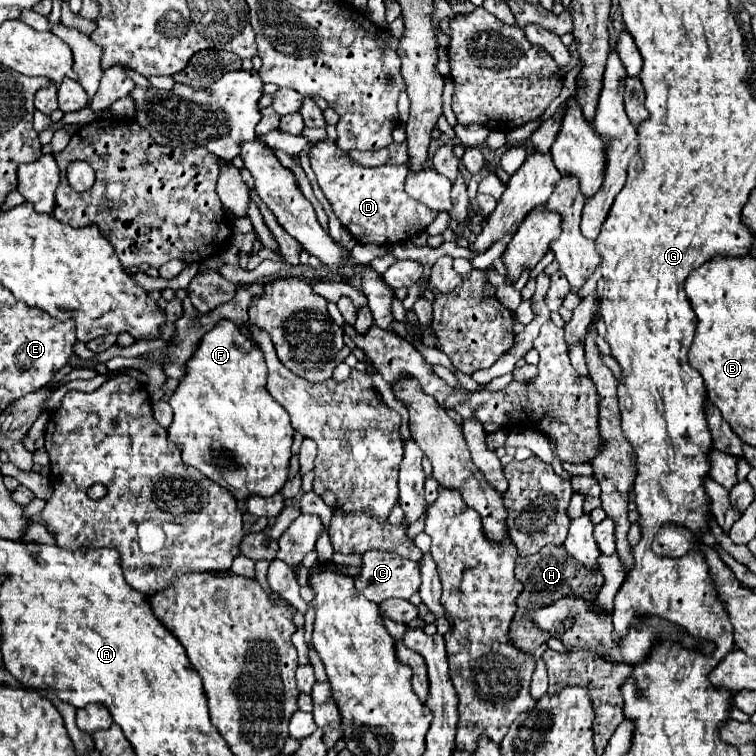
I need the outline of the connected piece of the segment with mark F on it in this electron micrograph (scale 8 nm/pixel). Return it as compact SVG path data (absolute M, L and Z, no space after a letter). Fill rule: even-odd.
M223 319L221 323L217 323L215 329L211 329L209 333L205 333L205 337L201 339L201 343L199 343L199 347L197 347L195 357L187 363L187 367L189 367L187 375L181 379L179 389L177 389L175 395L169 399L175 417L173 417L171 427L167 429L171 443L175 443L175 447L181 451L183 463L185 463L185 465L191 465L191 467L195 467L195 469L199 469L205 477L209 477L209 479L215 481L217 485L225 487L237 501L245 501L245 499L249 499L249 497L253 497L253 495L271 497L271 495L279 493L281 487L285 485L287 477L289 477L289 459L291 459L291 455L293 455L293 453L291 453L291 443L293 443L293 433L295 433L295 431L293 431L293 427L291 427L291 421L289 421L287 411L269 395L269 391L267 391L267 387L265 387L265 383L267 383L267 367L265 367L265 361L263 361L263 353L261 353L257 347L253 347L251 341L247 341L247 337L237 329L235 323Z

